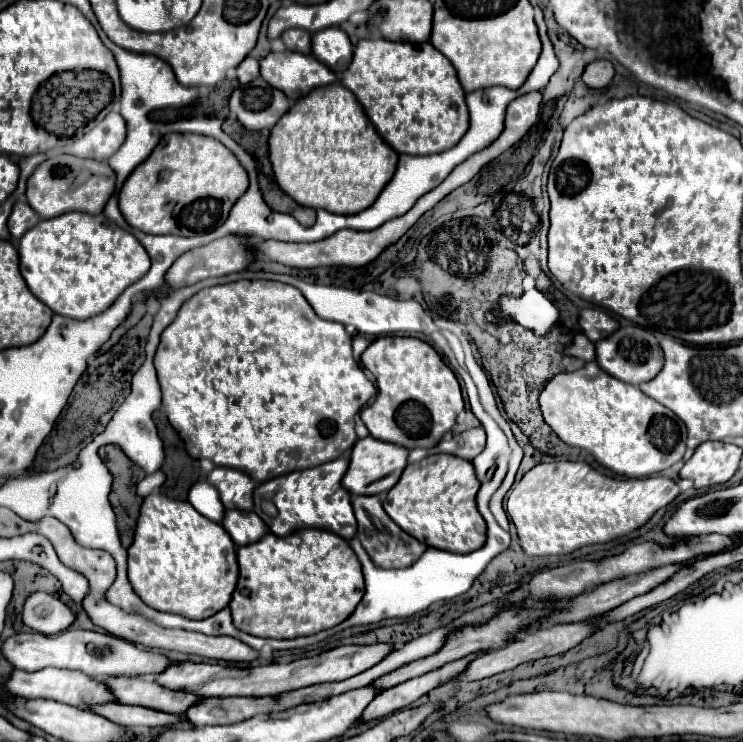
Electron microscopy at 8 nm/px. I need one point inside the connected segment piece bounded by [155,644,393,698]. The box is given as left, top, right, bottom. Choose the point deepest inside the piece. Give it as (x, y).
(341, 663)

